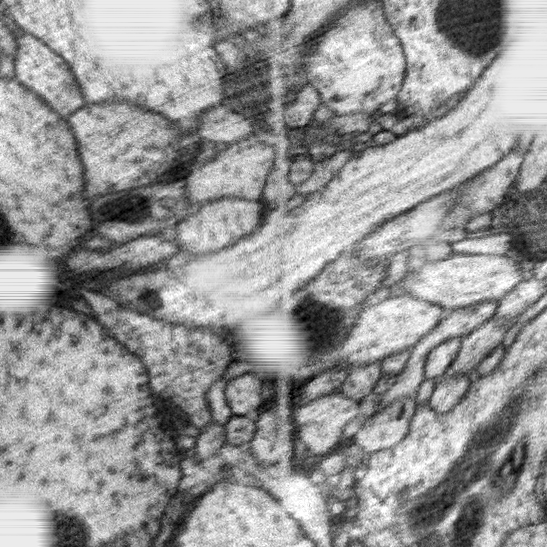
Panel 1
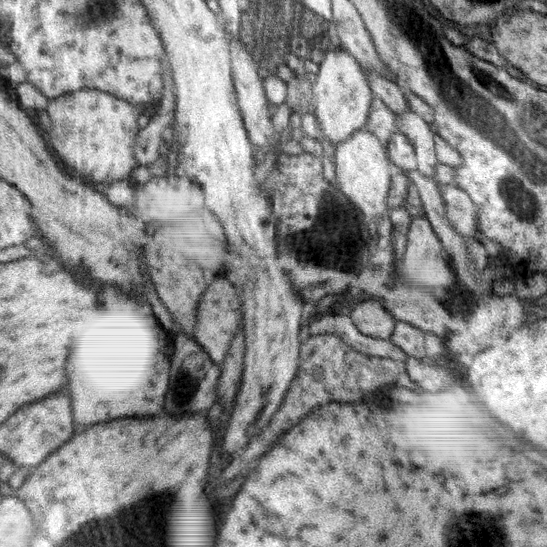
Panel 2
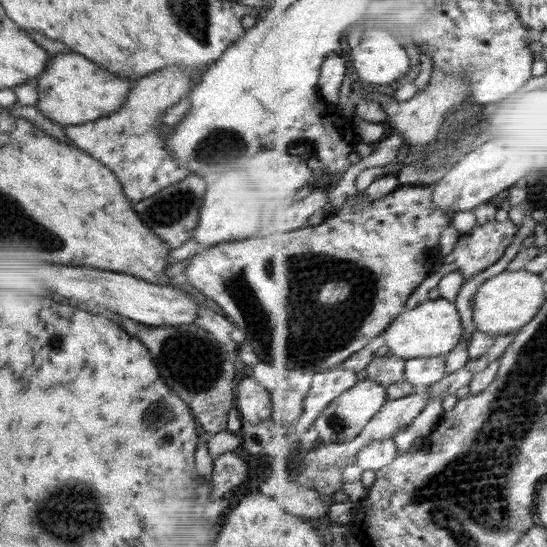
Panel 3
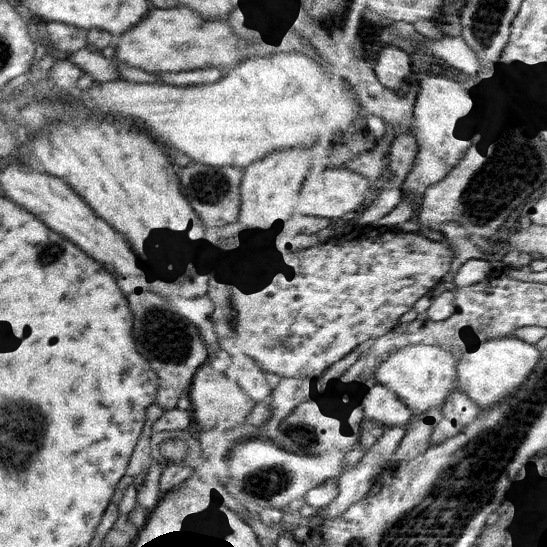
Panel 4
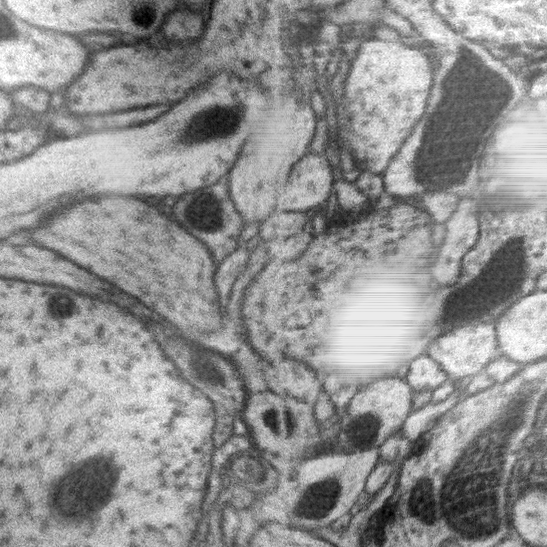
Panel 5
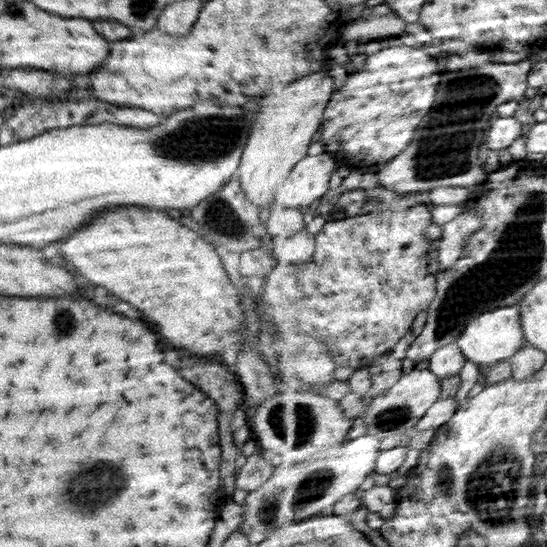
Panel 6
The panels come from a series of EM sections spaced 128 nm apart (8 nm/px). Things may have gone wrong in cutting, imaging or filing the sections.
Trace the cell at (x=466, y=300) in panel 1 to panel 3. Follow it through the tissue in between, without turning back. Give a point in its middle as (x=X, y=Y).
(x=508, y=302)

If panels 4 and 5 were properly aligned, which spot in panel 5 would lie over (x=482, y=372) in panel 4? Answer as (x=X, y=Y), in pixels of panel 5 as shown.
(x=510, y=327)

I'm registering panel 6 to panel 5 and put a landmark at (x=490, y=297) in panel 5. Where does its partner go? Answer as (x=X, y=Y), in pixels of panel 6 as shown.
(x=503, y=277)

